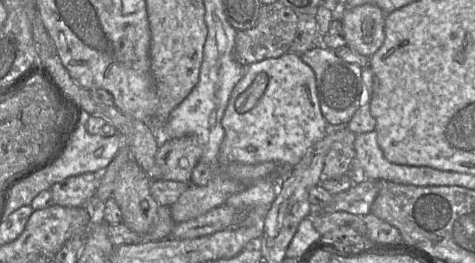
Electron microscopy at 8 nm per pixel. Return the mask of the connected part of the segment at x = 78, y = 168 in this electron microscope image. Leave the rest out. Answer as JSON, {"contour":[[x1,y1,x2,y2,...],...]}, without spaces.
{"contour":[[82,114,62,155,46,168,50,184,87,172,102,173,124,145,119,133,110,137,90,134,86,122,86,115]]}

